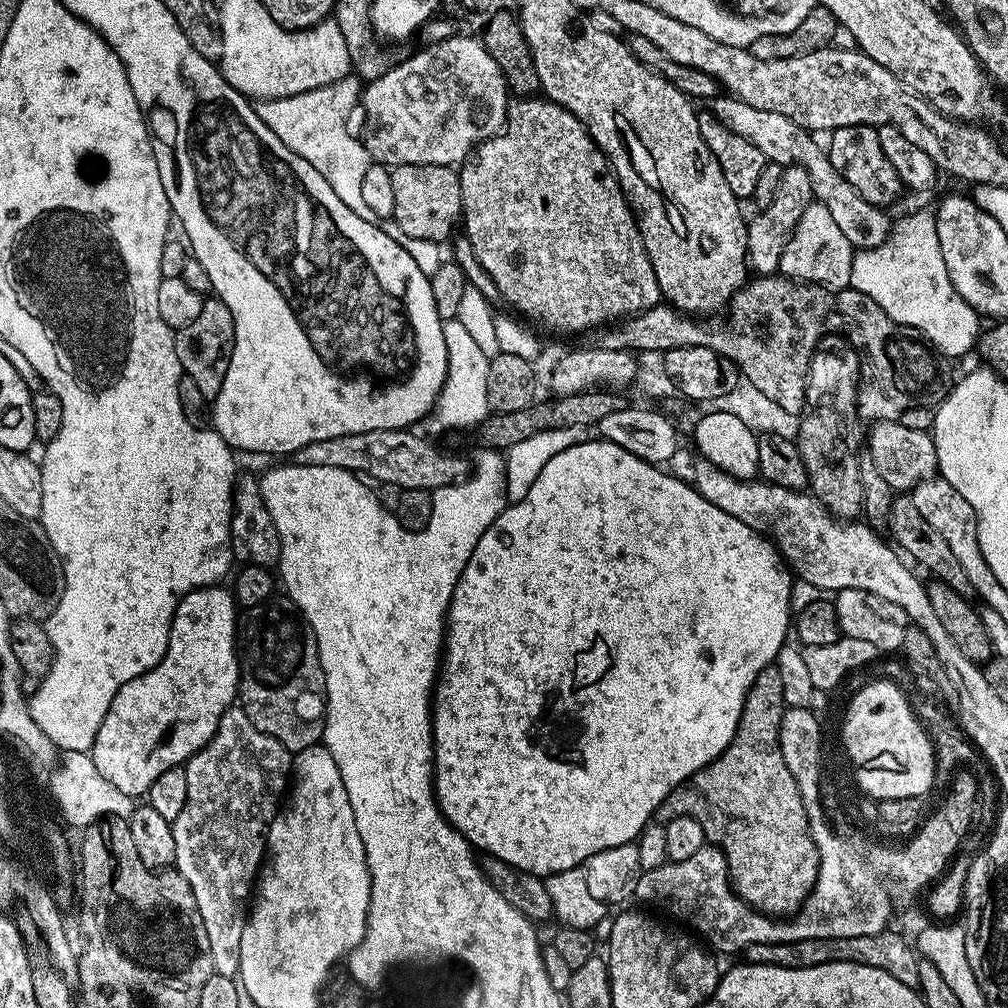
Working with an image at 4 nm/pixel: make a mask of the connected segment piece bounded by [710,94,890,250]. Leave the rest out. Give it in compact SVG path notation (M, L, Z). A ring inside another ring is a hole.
M727 94L717 95L710 104L710 111L728 130L734 131L763 152L765 161L779 164L780 167L802 167L810 175L813 197L819 204L826 206L834 217L834 222L842 228L842 234L852 244L853 249L873 249L888 237L890 219L883 207L866 202L864 198L847 182L842 174L838 174L824 151L816 144L817 140L804 127L798 126L790 118L770 110L755 109L736 97Z

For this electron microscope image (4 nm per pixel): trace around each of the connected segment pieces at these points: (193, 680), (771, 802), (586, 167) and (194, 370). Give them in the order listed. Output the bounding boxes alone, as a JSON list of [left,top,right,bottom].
[[90,586,240,797],[654,666,820,918],[459,98,661,332],[175,298,234,401]]

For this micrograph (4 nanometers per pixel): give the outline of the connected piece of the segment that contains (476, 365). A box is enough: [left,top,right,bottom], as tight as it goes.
[430,319,490,429]

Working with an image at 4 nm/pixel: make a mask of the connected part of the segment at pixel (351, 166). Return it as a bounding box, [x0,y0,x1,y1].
[255,72,378,223]

